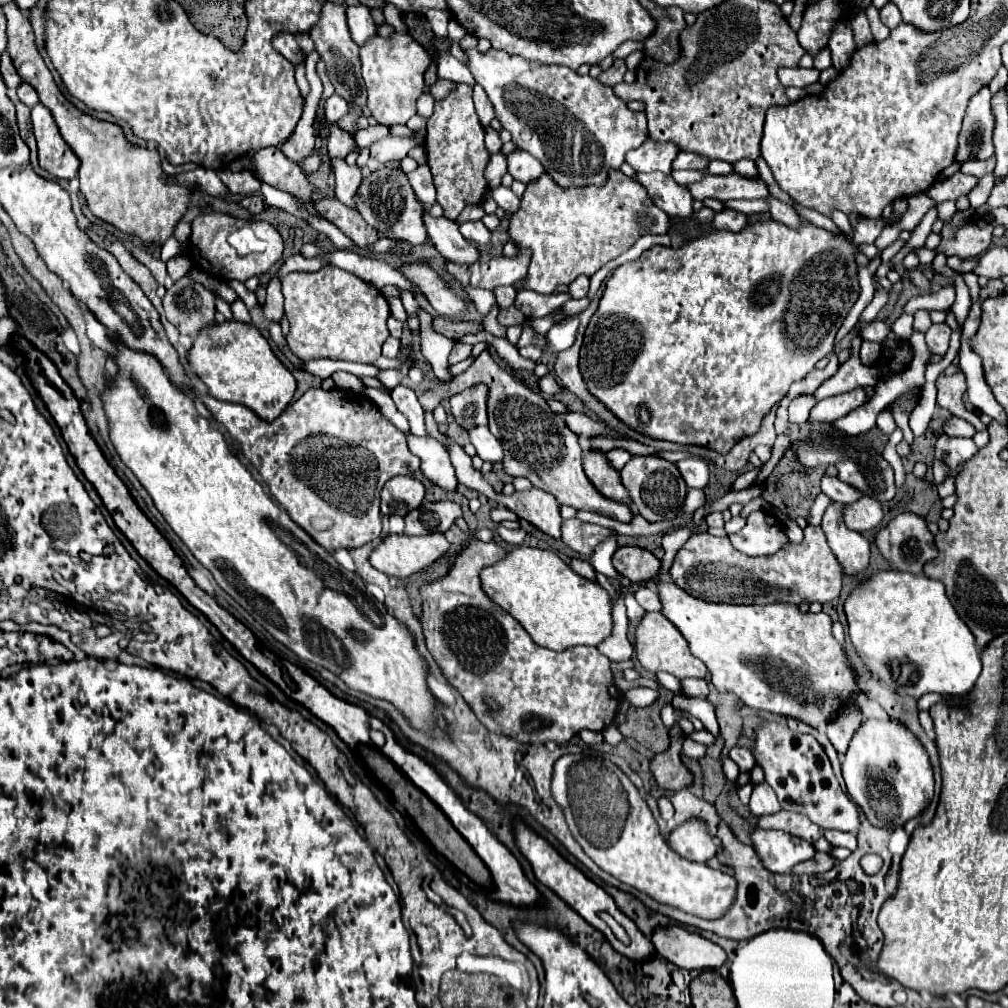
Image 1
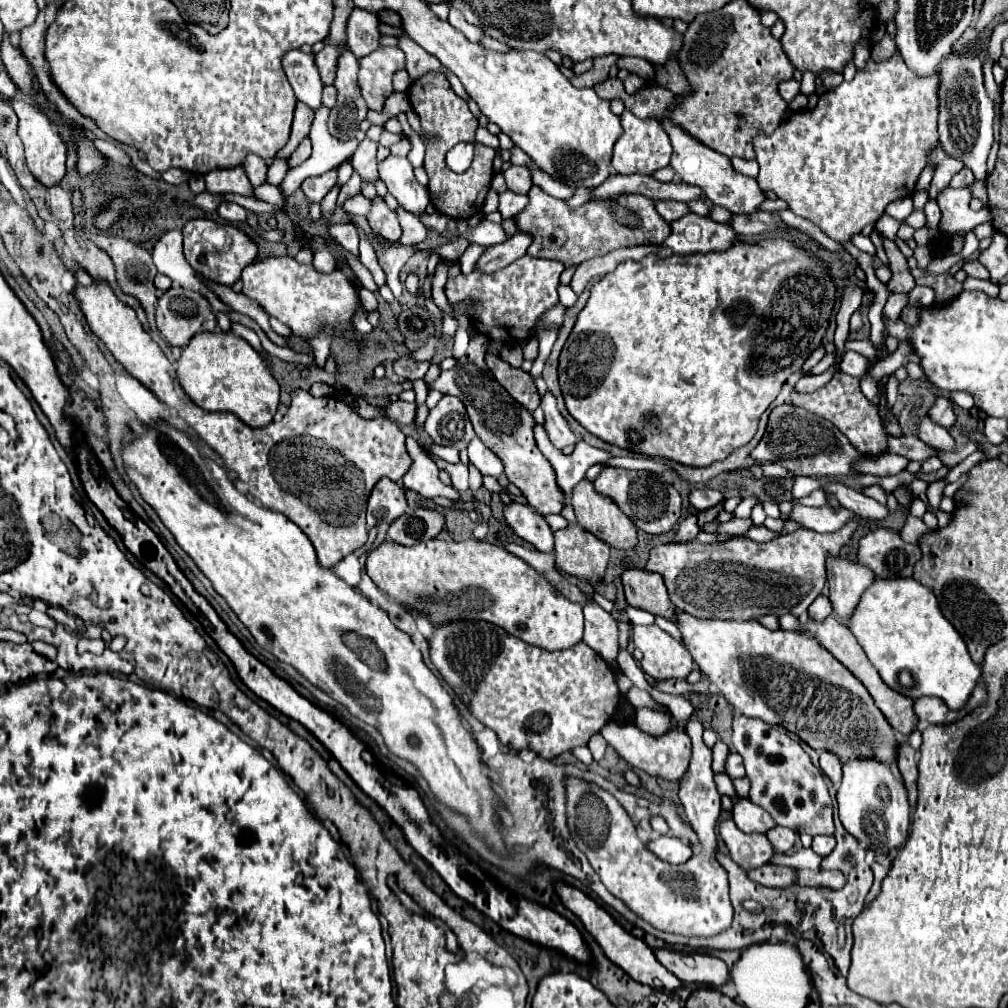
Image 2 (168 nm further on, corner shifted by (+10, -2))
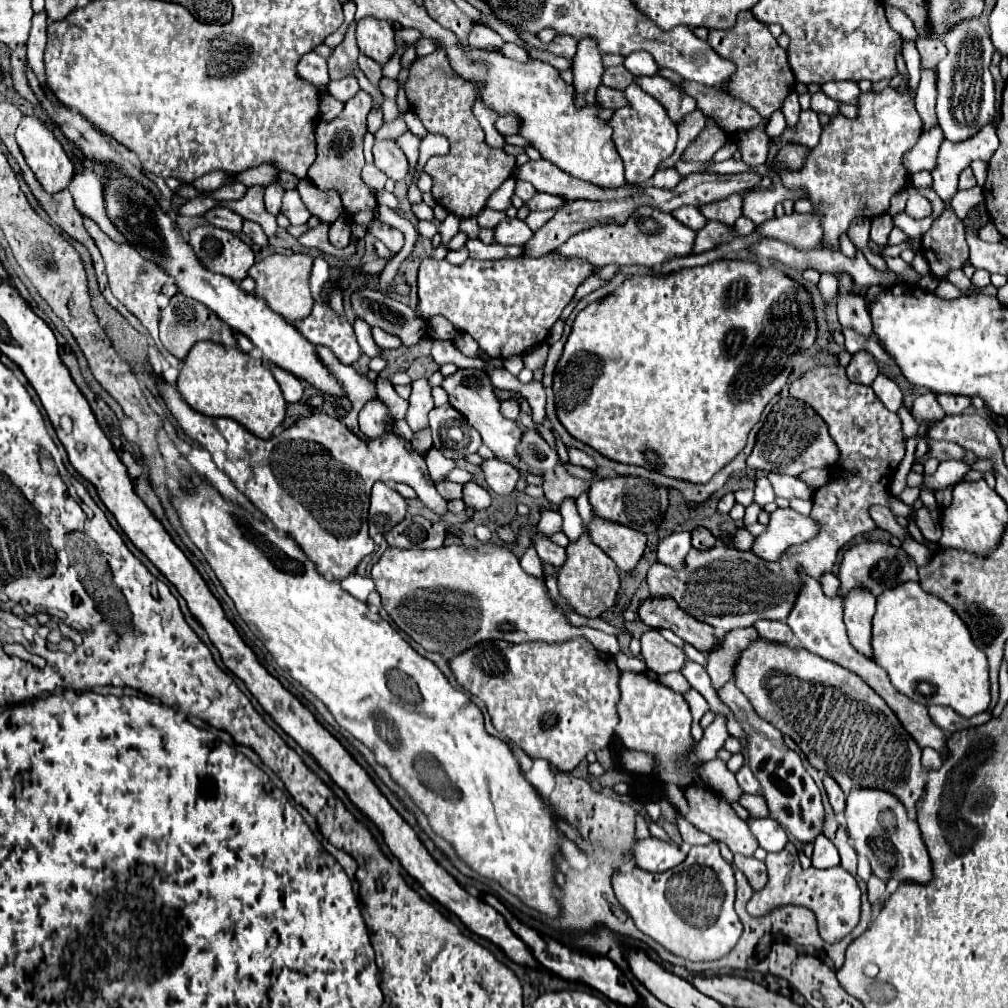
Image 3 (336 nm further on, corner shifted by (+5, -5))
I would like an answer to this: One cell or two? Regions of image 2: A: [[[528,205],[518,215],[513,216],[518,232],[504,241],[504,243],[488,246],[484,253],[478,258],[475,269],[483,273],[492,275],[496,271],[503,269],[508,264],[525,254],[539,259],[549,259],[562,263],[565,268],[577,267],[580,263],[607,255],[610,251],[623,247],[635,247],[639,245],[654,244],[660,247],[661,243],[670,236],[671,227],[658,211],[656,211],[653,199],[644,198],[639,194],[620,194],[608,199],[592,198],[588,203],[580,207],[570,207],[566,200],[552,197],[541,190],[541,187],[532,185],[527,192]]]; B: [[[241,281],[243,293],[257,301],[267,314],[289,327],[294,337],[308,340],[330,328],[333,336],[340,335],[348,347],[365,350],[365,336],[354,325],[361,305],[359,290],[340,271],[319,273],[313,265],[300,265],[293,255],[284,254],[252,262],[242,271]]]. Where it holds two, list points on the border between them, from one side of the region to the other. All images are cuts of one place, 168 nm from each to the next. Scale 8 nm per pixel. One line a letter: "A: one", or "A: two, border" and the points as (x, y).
A: two, border (518, 232), (527, 233), (531, 237), (531, 242), (526, 249), (527, 253)
B: one

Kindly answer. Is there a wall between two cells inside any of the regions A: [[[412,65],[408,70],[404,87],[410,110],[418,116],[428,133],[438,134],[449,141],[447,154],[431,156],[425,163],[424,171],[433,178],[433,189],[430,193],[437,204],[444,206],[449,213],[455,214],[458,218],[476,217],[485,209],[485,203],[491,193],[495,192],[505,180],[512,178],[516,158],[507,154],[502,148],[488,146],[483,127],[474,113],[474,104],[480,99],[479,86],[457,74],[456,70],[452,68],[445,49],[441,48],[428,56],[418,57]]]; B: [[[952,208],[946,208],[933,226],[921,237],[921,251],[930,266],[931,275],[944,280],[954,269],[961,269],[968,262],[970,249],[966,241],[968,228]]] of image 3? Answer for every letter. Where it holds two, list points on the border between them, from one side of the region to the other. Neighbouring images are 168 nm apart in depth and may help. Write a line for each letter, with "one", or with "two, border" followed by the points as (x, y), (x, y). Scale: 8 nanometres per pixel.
A: one
B: one

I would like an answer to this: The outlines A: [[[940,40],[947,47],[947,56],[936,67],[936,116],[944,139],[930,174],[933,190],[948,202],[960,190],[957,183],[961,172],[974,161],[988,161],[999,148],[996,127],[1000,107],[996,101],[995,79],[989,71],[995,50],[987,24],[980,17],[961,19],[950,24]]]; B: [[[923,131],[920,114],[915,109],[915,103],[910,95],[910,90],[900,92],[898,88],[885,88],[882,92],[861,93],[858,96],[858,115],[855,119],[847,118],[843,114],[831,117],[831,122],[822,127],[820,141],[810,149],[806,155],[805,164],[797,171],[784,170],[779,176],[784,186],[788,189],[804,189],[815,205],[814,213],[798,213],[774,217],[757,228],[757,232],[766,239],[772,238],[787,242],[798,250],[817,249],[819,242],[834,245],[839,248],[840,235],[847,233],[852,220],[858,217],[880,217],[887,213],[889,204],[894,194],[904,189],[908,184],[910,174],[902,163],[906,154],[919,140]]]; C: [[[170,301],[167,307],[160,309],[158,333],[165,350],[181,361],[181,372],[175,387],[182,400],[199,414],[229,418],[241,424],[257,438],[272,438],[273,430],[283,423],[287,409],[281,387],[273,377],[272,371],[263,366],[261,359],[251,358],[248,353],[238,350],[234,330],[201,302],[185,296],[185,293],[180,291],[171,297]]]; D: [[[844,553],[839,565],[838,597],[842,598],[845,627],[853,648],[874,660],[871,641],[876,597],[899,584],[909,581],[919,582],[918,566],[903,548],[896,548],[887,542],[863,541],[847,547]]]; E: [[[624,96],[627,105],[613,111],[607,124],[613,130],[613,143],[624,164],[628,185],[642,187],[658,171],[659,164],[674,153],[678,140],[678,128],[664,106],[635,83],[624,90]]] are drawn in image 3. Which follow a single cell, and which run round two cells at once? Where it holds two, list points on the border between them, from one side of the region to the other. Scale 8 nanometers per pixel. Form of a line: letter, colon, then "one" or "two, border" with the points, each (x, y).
A: two, border (998, 105), (995, 108), (995, 114), (971, 137), (960, 141), (944, 139)
B: two, border (813, 214), (818, 217), (820, 222), (822, 240)
C: two, border (236, 347), (226, 347), (209, 340), (198, 341), (181, 362)
D: two, border (876, 596), (868, 589), (855, 587), (842, 599)
E: one

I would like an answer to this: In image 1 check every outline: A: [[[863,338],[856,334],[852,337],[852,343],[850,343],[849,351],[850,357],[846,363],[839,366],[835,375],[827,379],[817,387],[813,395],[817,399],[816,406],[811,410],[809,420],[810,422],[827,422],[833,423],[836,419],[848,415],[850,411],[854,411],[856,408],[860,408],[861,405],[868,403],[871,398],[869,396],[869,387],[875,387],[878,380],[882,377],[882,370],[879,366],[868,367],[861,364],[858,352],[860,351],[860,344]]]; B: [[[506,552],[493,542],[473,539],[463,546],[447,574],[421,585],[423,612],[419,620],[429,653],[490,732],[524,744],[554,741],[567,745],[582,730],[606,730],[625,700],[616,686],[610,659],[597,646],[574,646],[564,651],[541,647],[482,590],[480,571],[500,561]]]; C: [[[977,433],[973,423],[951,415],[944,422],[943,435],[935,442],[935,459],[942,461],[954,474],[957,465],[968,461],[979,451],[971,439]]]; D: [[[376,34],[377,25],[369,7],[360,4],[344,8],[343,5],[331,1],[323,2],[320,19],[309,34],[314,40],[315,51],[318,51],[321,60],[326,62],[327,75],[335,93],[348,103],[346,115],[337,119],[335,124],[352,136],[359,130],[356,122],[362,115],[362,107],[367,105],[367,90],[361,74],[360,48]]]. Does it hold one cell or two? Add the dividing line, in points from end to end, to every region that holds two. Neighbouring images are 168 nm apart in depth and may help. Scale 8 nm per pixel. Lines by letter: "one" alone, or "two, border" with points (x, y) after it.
A: two, border (867, 389), (864, 386), (856, 386), (846, 392), (825, 396), (817, 401)
B: one
C: two, border (943, 434), (957, 436), (970, 438)
D: two, border (346, 8), (345, 16), (350, 36), (360, 47)

